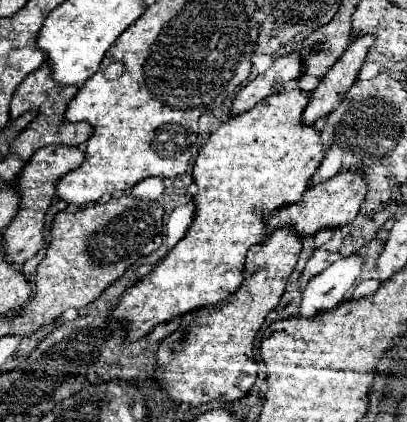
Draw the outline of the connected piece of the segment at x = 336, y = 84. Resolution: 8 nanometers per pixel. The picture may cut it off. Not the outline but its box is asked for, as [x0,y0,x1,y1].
[303,35,375,123]

